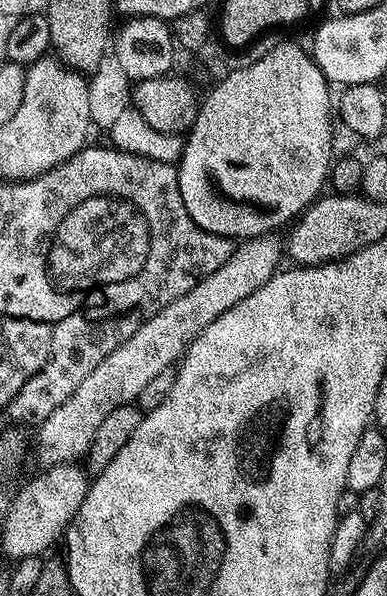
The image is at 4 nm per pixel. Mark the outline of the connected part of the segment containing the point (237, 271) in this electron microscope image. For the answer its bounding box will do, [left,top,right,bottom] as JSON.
[36,232,283,468]

